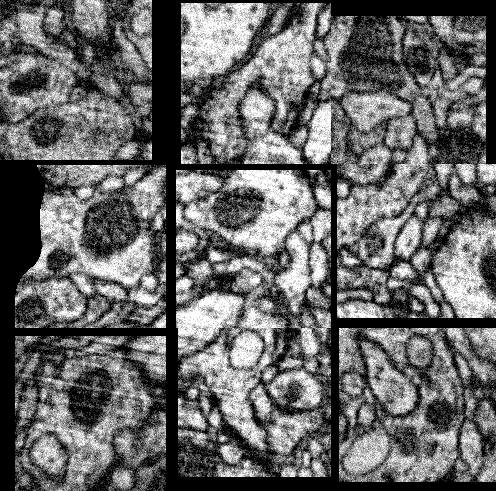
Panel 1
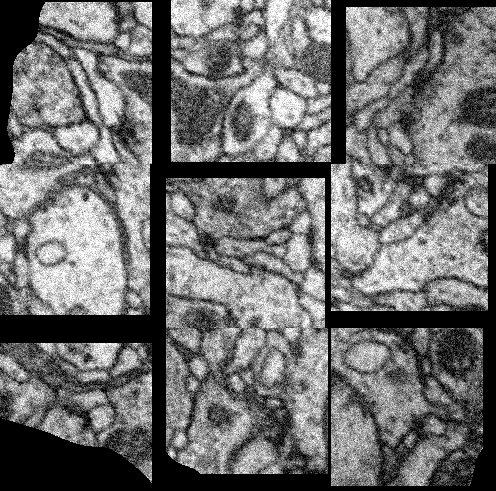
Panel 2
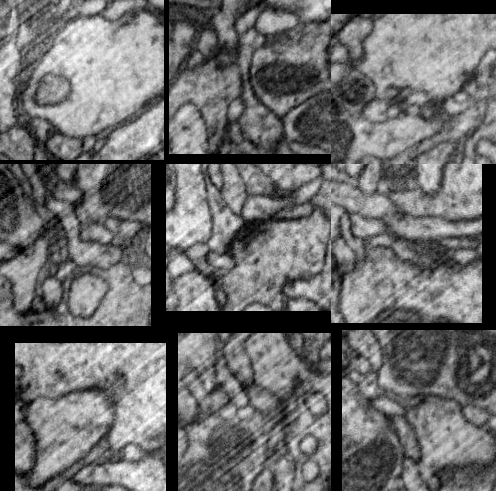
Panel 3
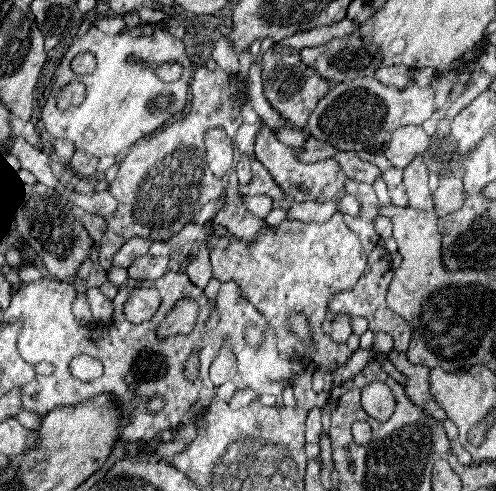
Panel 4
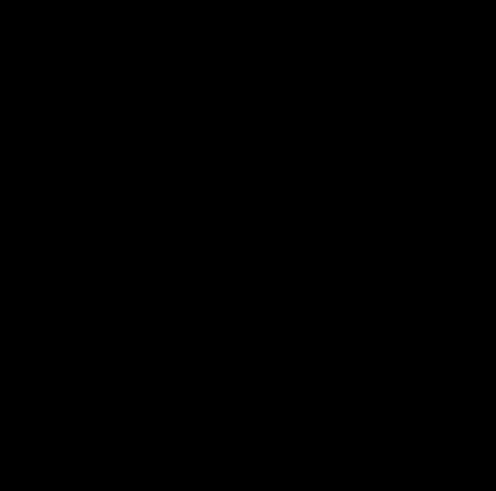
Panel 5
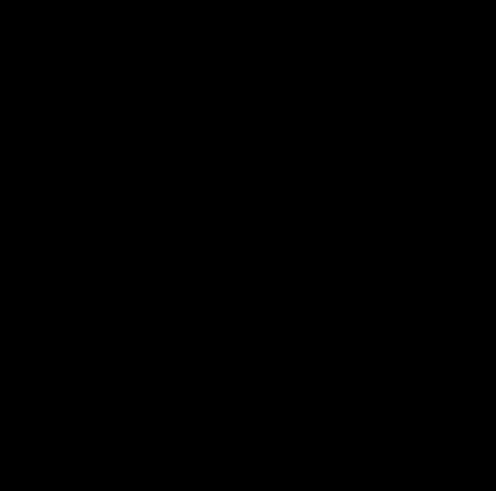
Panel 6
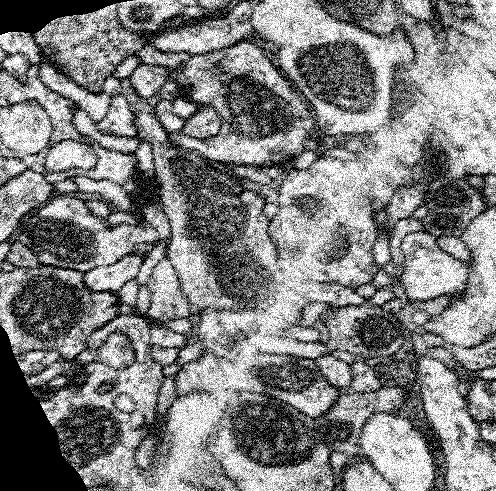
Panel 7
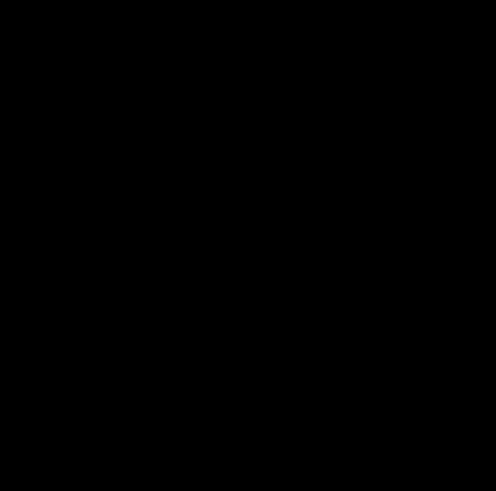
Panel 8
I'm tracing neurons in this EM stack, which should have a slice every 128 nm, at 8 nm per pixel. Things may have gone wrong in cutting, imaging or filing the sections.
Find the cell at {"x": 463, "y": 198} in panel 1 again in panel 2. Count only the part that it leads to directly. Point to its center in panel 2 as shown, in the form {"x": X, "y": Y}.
{"x": 409, "y": 76}

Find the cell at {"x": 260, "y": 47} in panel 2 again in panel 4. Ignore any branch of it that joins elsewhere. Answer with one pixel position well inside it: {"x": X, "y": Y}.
{"x": 399, "y": 77}

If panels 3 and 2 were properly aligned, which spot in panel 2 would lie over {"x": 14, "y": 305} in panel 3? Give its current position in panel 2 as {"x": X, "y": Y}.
{"x": 260, "y": 447}

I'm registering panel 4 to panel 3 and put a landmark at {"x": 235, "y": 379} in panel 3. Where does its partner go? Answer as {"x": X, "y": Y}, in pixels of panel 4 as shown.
{"x": 269, "y": 366}

